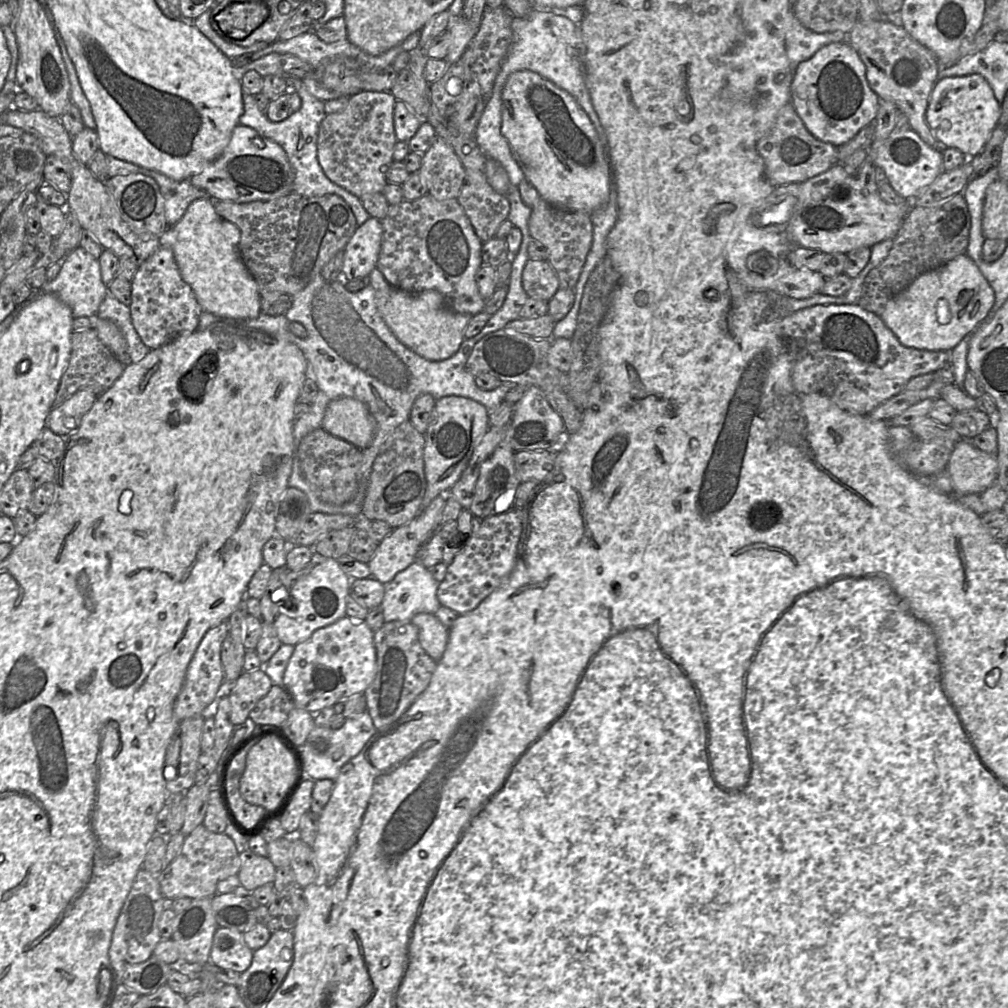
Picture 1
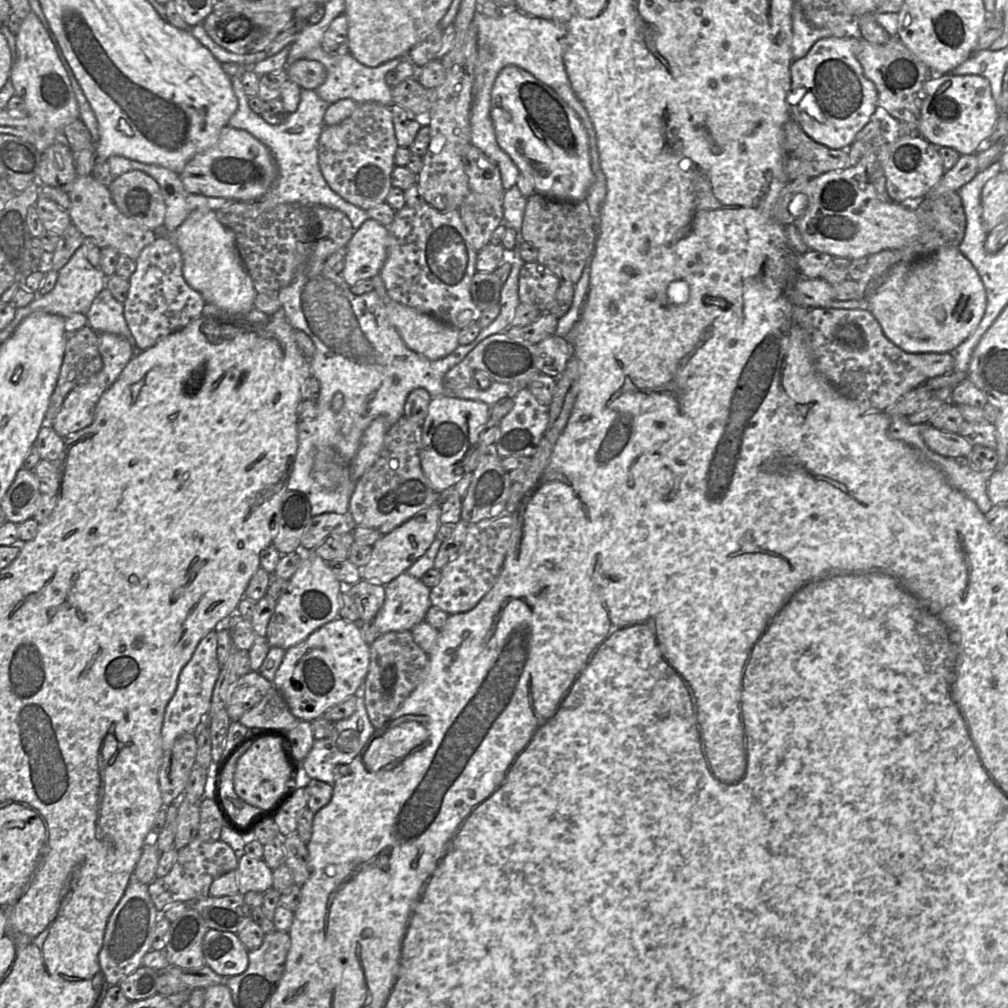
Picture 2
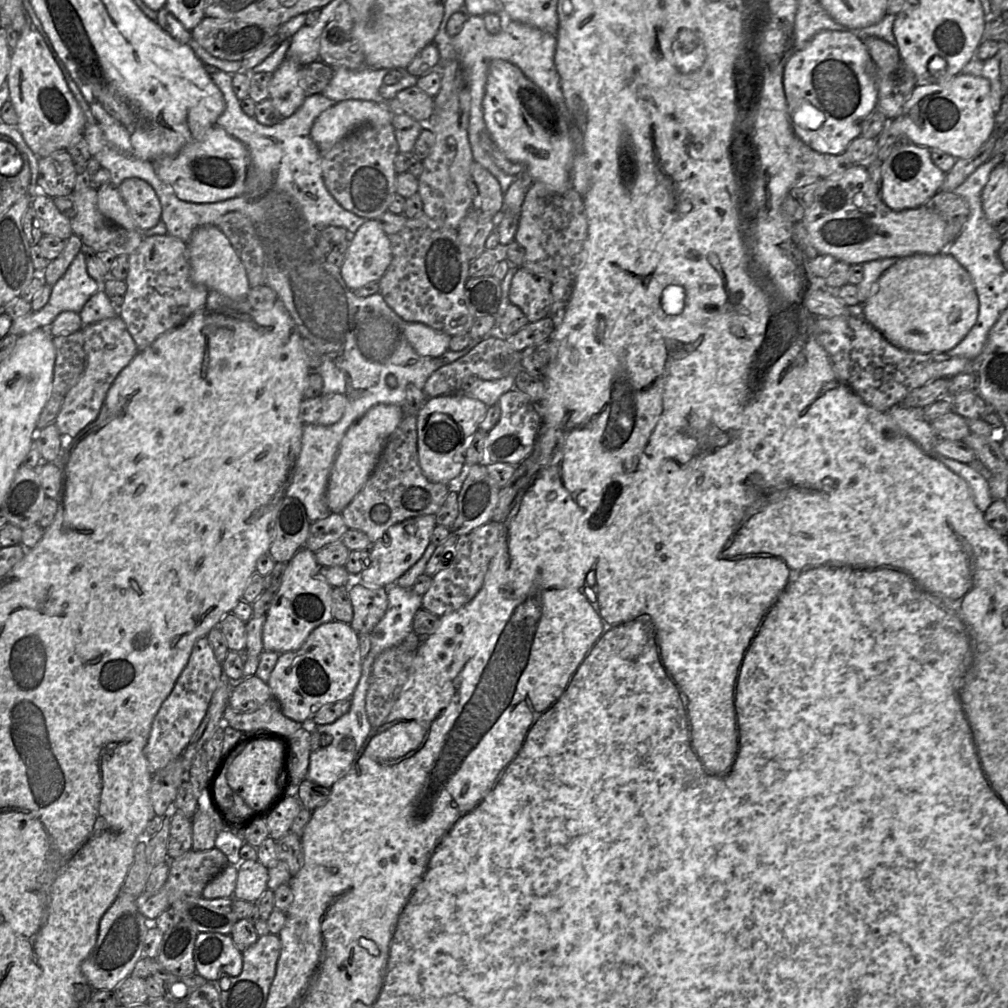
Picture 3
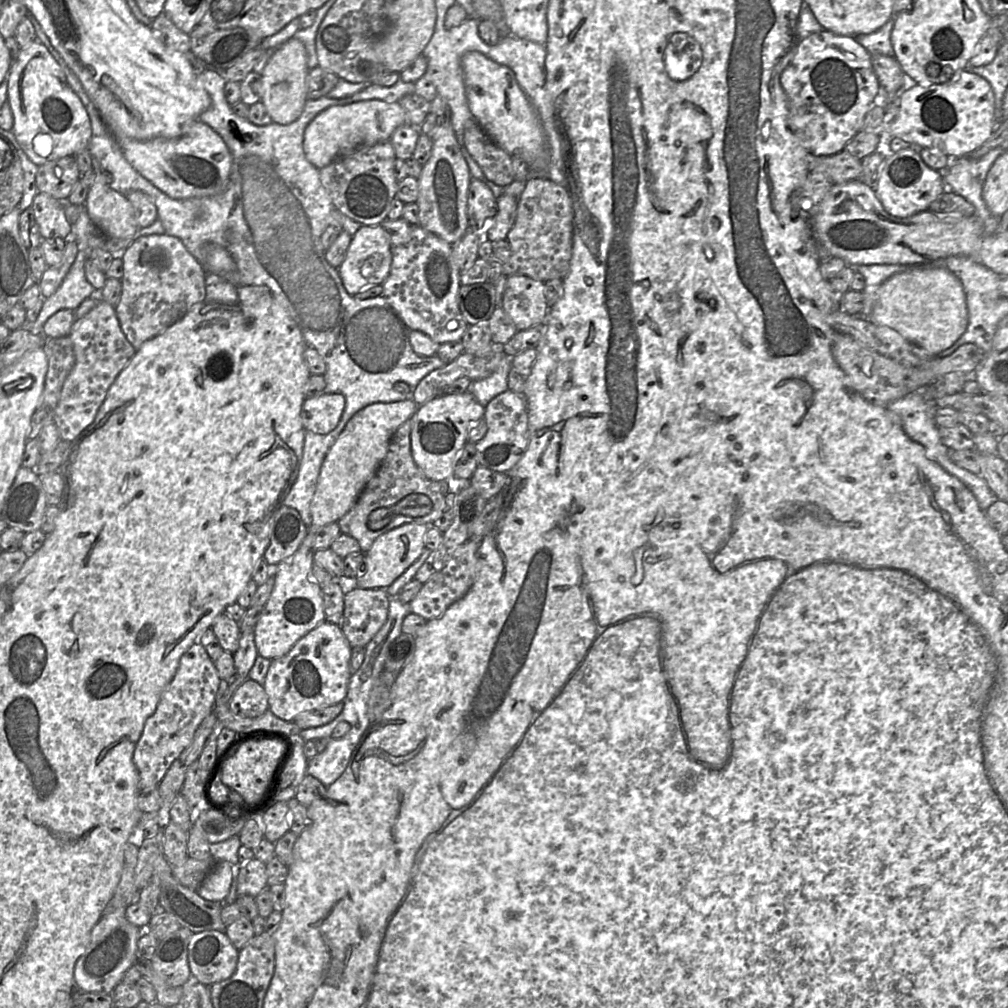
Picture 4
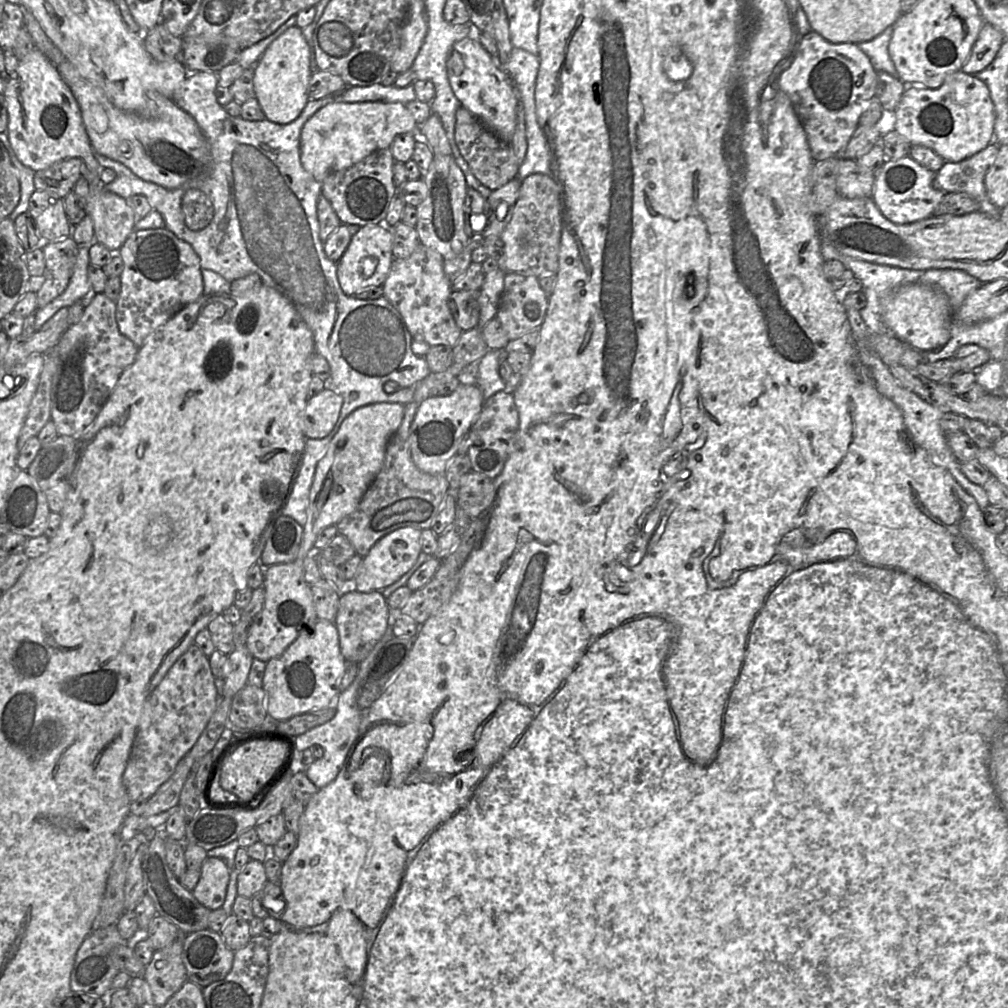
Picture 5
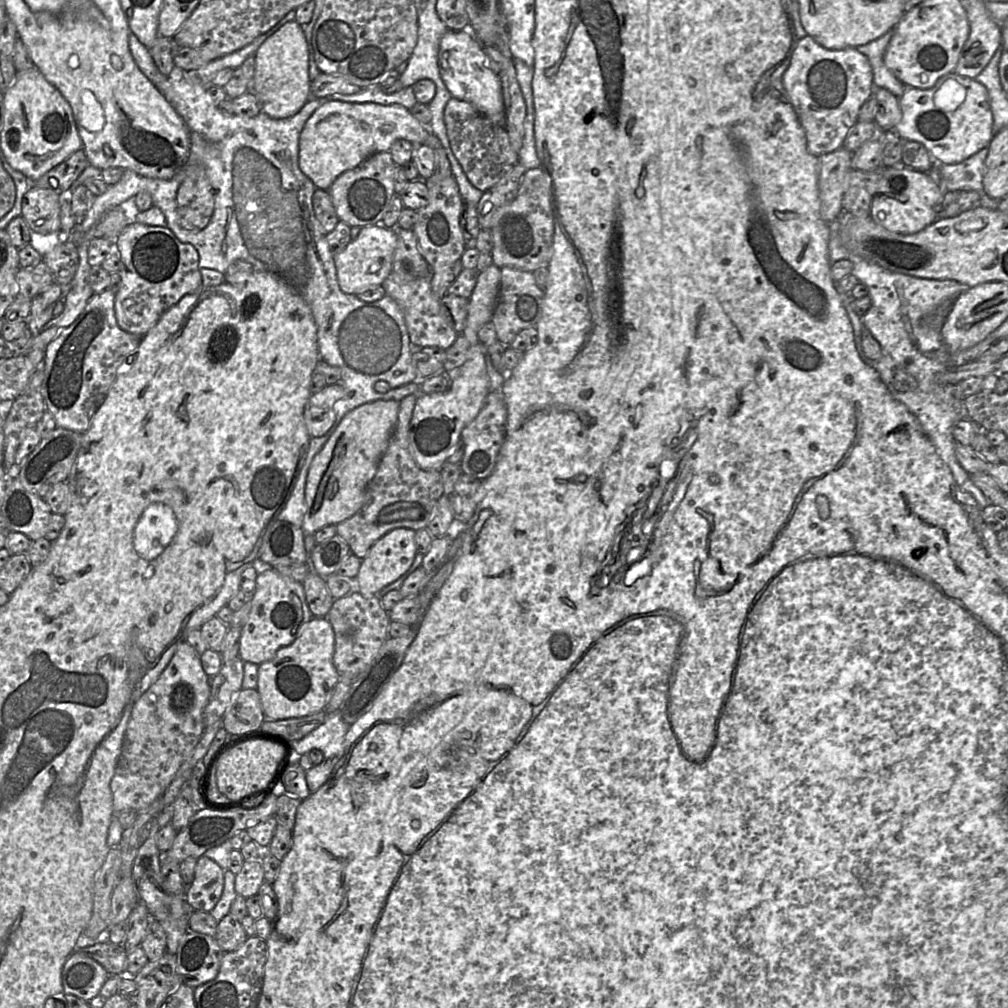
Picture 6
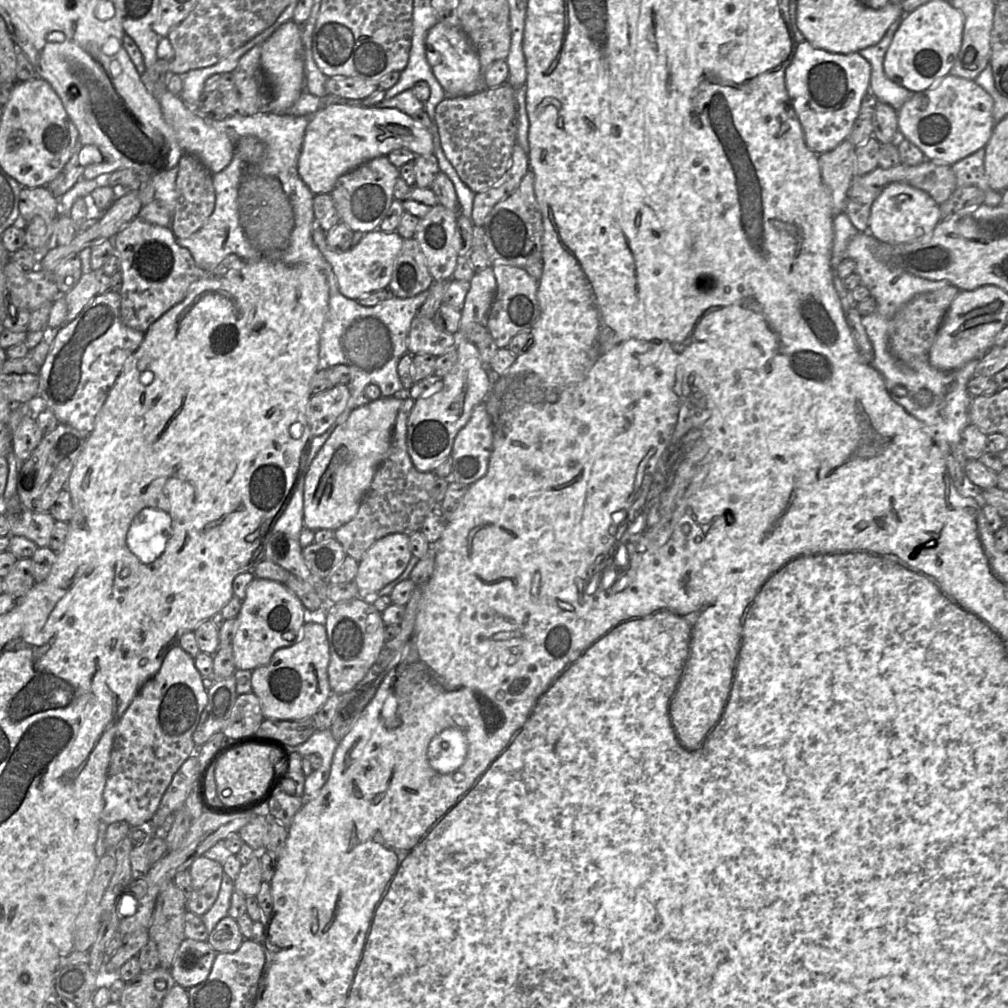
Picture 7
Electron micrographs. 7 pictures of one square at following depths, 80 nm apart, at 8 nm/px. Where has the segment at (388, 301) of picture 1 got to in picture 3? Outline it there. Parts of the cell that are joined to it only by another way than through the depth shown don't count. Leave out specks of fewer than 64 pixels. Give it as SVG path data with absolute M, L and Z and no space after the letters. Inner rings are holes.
M407 322L404 334L414 351L423 357L438 357L449 350L451 336L425 324Z

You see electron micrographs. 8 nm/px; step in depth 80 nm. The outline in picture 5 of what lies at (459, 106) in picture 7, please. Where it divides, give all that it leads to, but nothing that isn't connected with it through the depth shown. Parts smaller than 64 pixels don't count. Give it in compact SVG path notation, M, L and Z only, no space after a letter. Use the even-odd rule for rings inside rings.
M462 105L456 111L454 137L461 156L482 185L494 191L517 177L519 165L510 143L487 128Z

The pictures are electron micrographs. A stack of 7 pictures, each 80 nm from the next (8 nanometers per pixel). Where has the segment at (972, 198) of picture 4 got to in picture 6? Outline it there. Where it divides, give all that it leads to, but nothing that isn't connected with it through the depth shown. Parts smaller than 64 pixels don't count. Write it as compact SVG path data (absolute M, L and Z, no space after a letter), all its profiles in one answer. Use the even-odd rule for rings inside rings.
M988 147L957 164L940 164L940 187L944 192L974 190L981 197L981 207L998 210L1000 200L988 195L983 185Z

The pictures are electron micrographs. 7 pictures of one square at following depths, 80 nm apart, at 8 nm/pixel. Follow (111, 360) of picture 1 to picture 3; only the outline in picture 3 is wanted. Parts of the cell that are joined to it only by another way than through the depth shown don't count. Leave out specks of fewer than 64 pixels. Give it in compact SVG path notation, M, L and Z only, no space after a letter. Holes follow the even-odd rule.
M82 330L53 337L56 358L52 388L36 425L36 433L54 423L67 392L78 382L86 367Z

